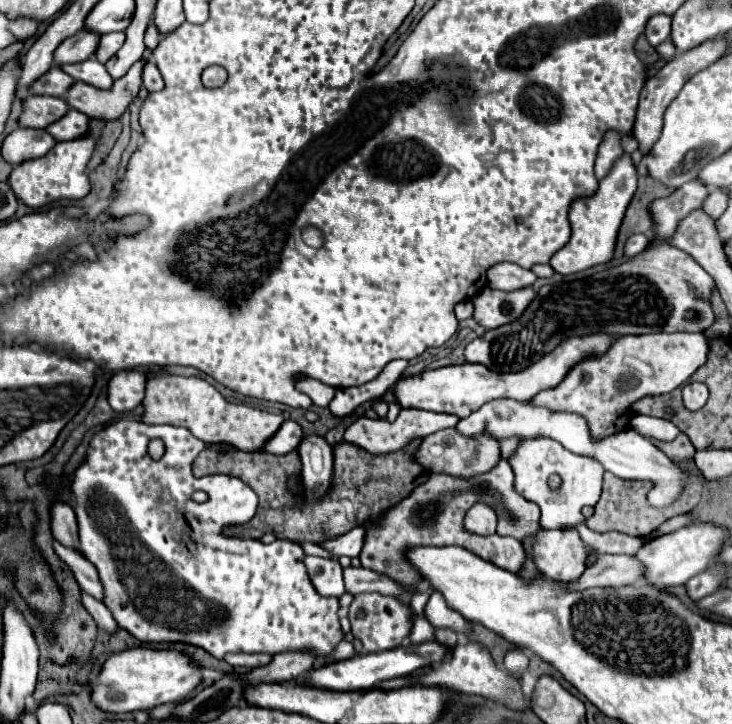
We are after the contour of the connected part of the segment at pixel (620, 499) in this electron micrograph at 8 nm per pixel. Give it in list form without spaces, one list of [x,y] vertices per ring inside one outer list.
[[[607,472],[605,482],[603,482],[601,500],[595,506],[595,514],[587,520],[587,526],[595,532],[617,530],[617,532],[623,532],[629,536],[647,536],[657,526],[661,526],[665,520],[679,516],[679,514],[685,514],[685,512],[691,512],[699,504],[703,484],[699,480],[689,482],[689,486],[685,486],[685,490],[677,498],[677,502],[673,502],[673,506],[669,506],[669,508],[655,508],[647,502],[647,492],[651,488],[653,488],[651,482],[629,482],[629,480],[621,480],[621,478]]]

